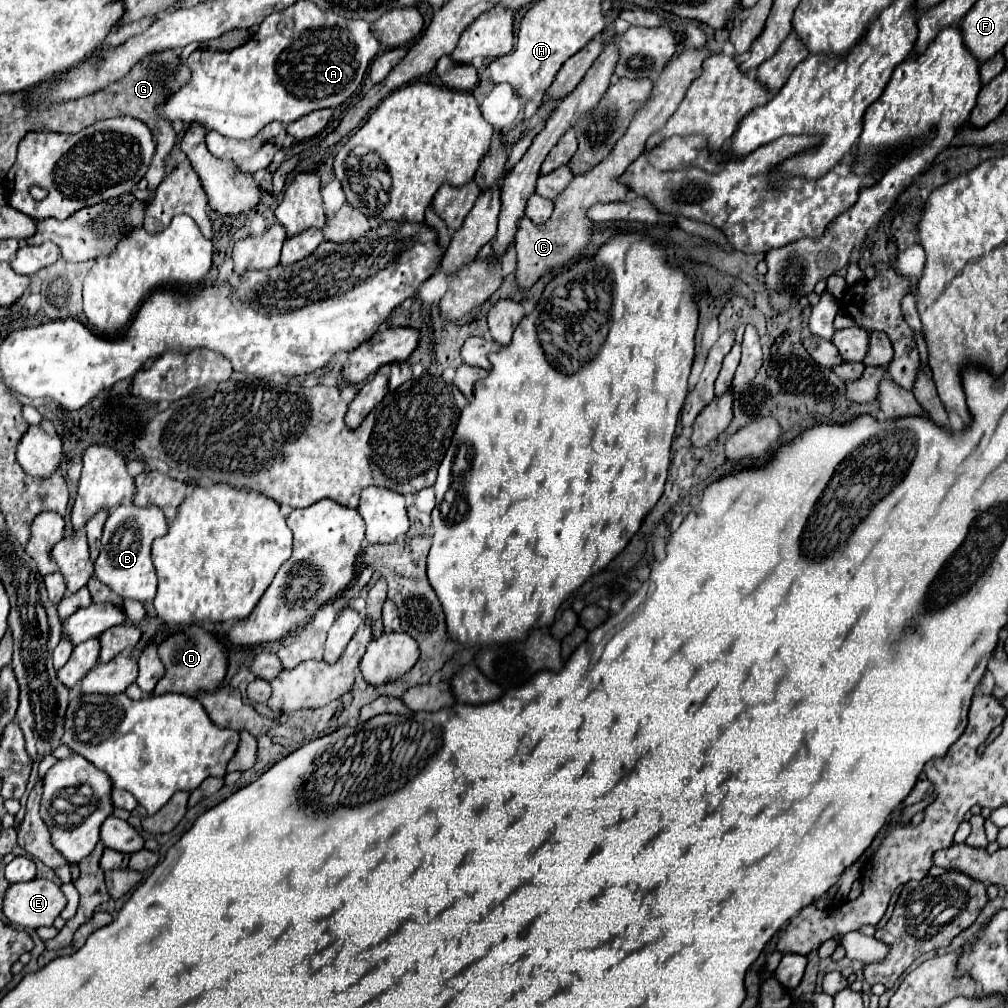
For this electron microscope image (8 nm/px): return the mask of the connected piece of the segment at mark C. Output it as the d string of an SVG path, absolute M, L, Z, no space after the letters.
M708 48L682 50L678 56L674 56L670 60L670 64L666 66L666 70L660 72L658 78L654 80L654 88L652 88L652 96L650 96L648 104L638 110L638 114L634 116L634 120L632 120L628 132L624 134L624 138L614 146L614 150L600 164L596 164L588 172L576 174L572 178L572 182L556 198L552 218L548 222L540 224L540 226L534 224L528 216L520 218L518 232L516 232L516 238L514 238L514 248L518 252L516 280L522 288L530 288L548 270L568 268L570 264L574 264L582 256L582 248L588 246L588 240L594 232L592 222L586 218L586 210L596 202L620 202L622 198L626 198L628 188L618 184L616 180L644 152L644 144L646 144L648 136L652 132L660 130L666 124L666 120L676 112L676 108L682 102L688 86L700 76L702 62L708 56L710 56Z

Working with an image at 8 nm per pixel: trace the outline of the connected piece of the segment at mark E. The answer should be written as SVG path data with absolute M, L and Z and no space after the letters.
M34 878L30 882L12 884L4 898L4 914L10 922L28 928L52 926L54 918L66 906L66 898L52 880Z

